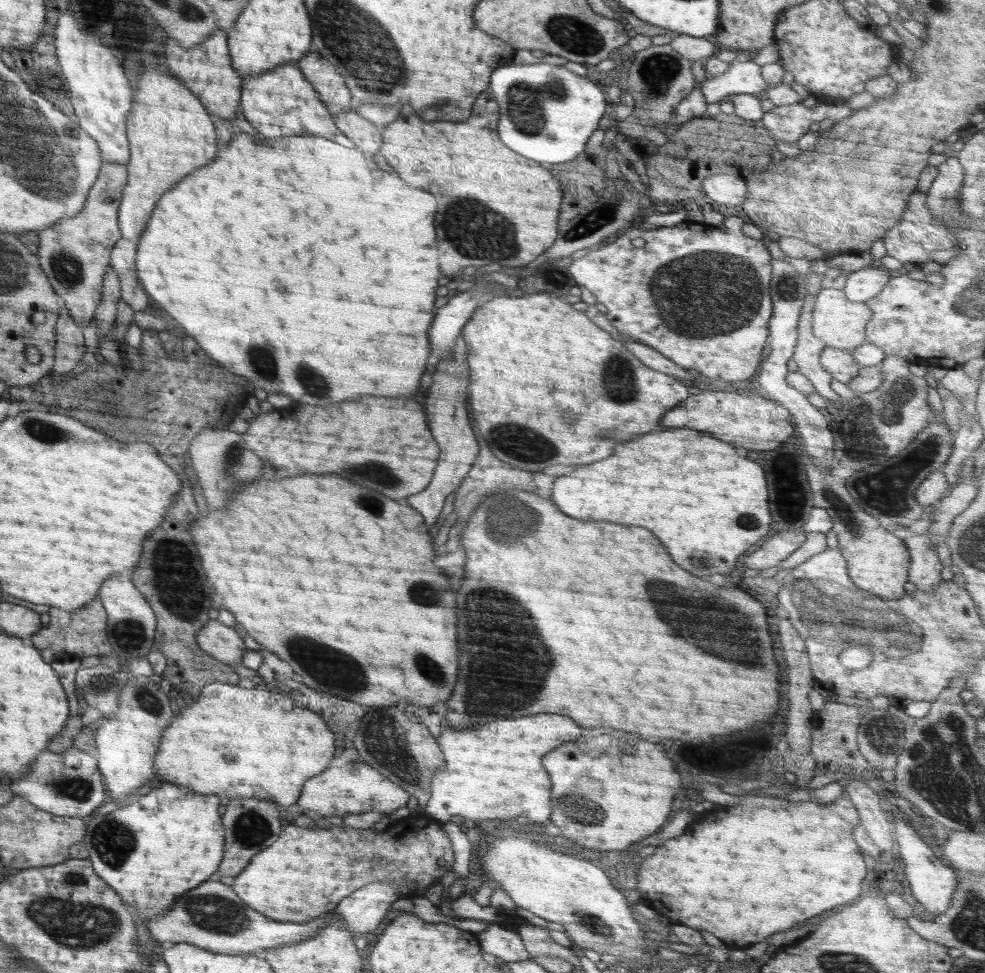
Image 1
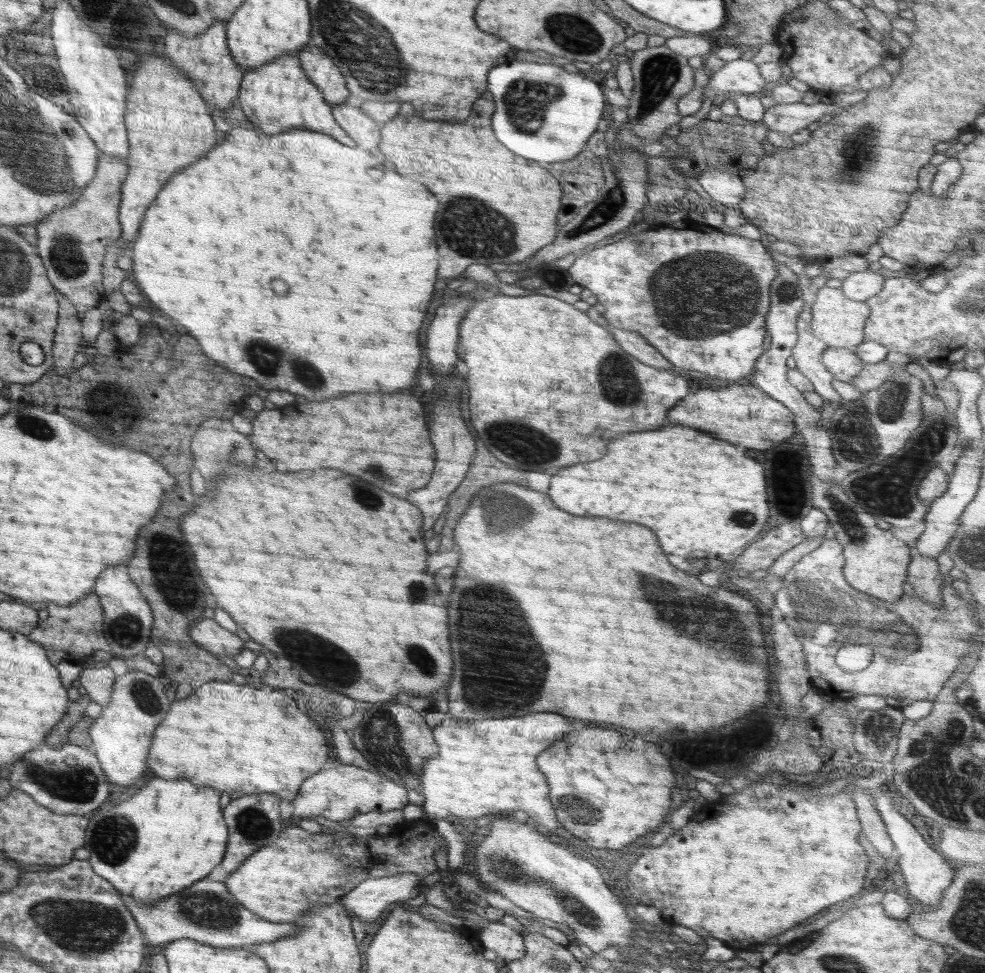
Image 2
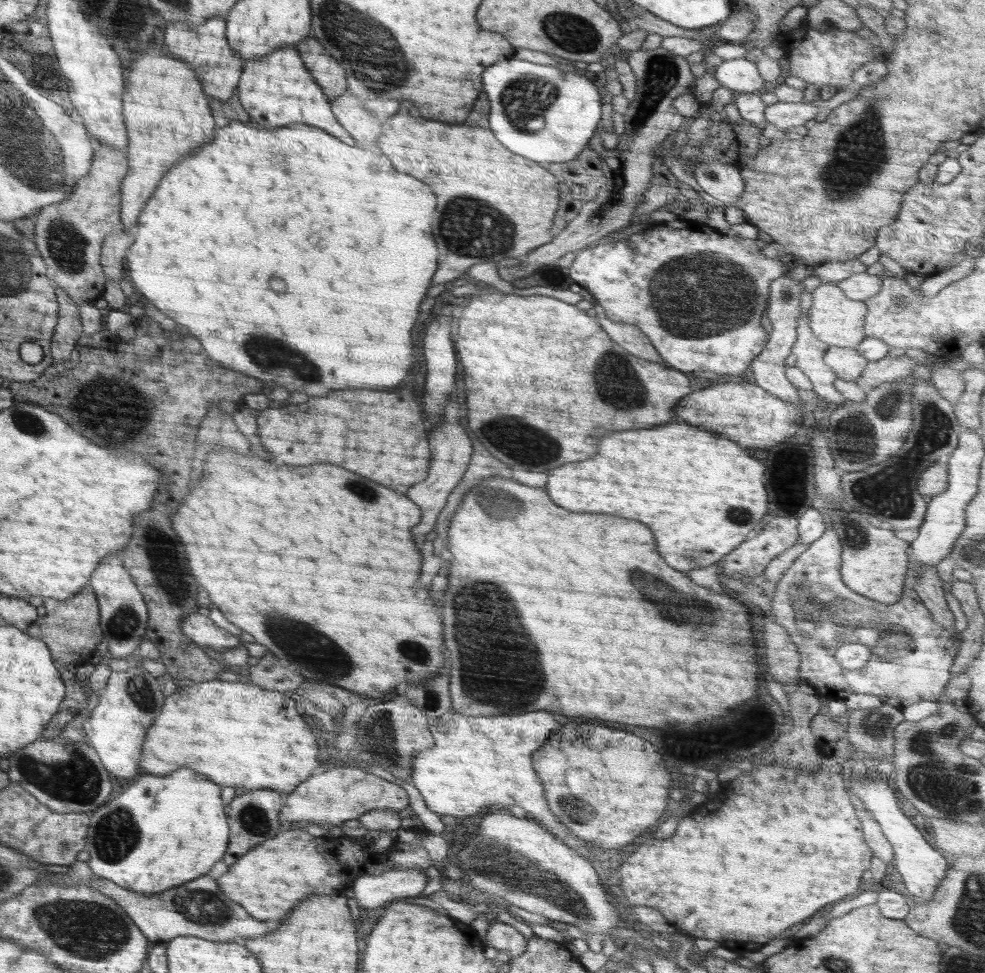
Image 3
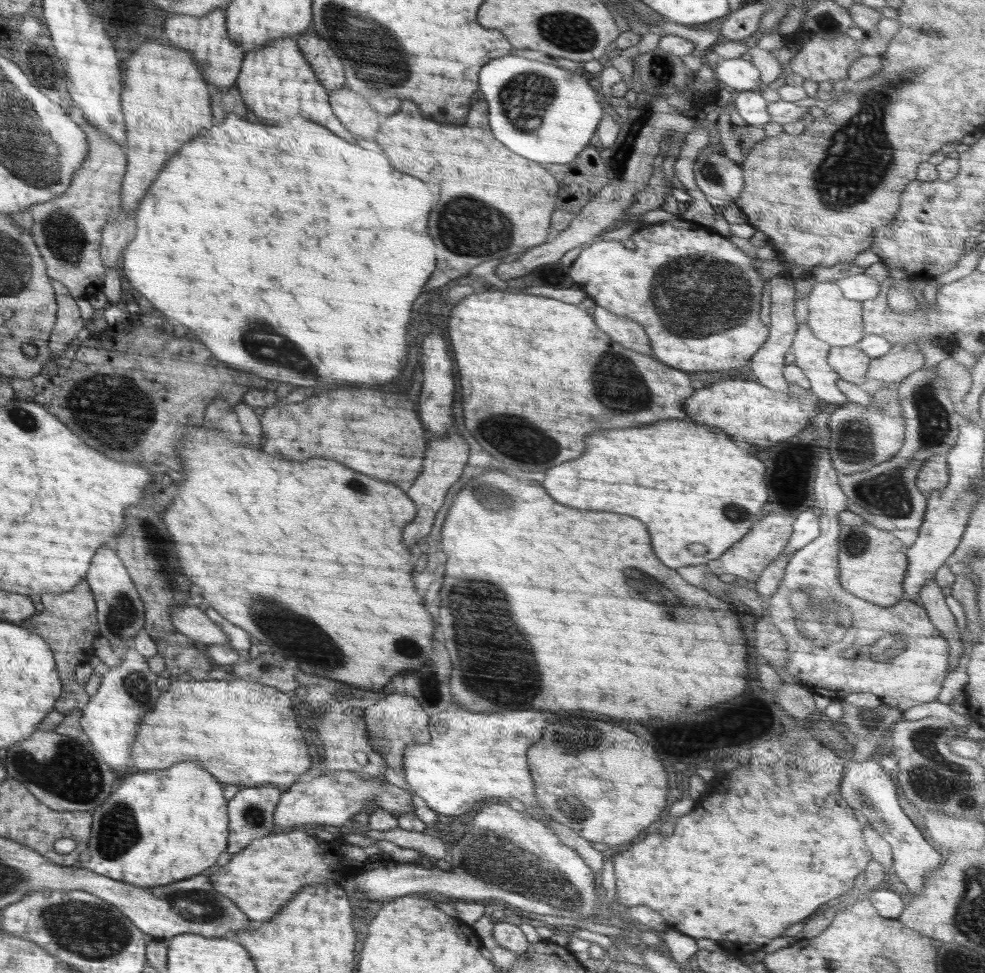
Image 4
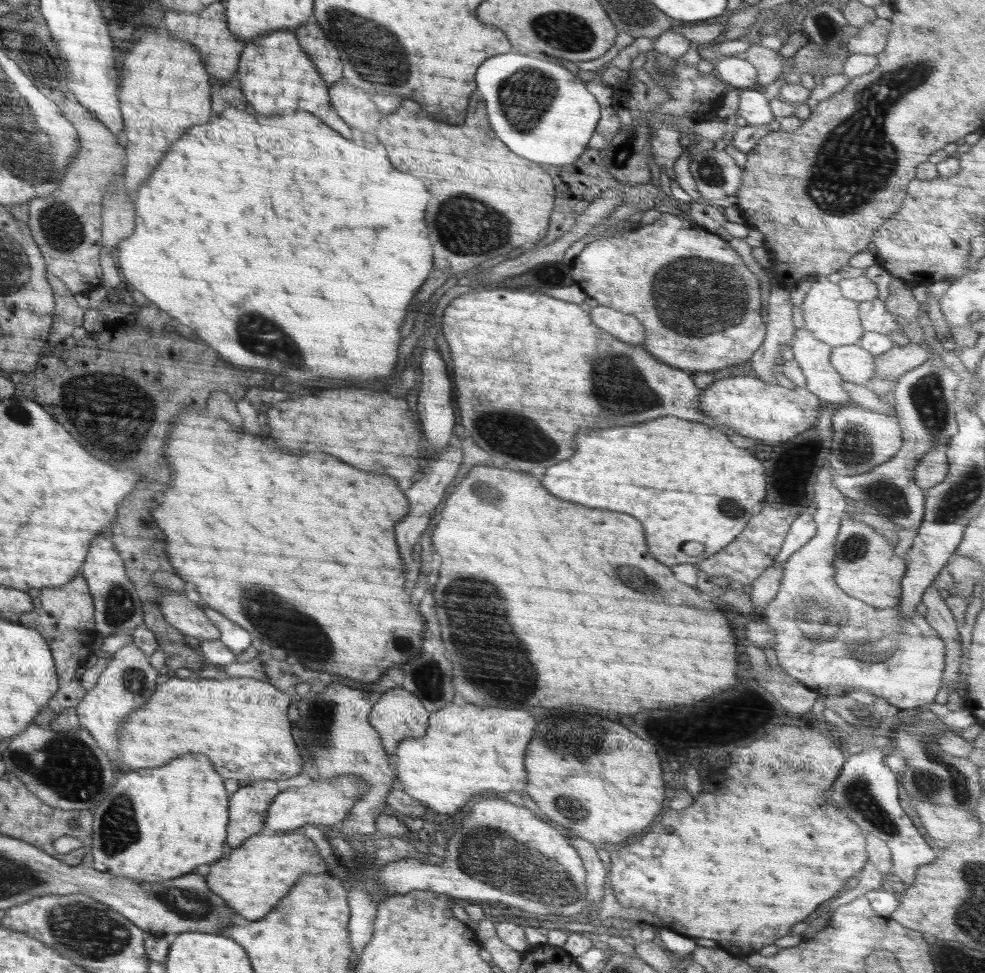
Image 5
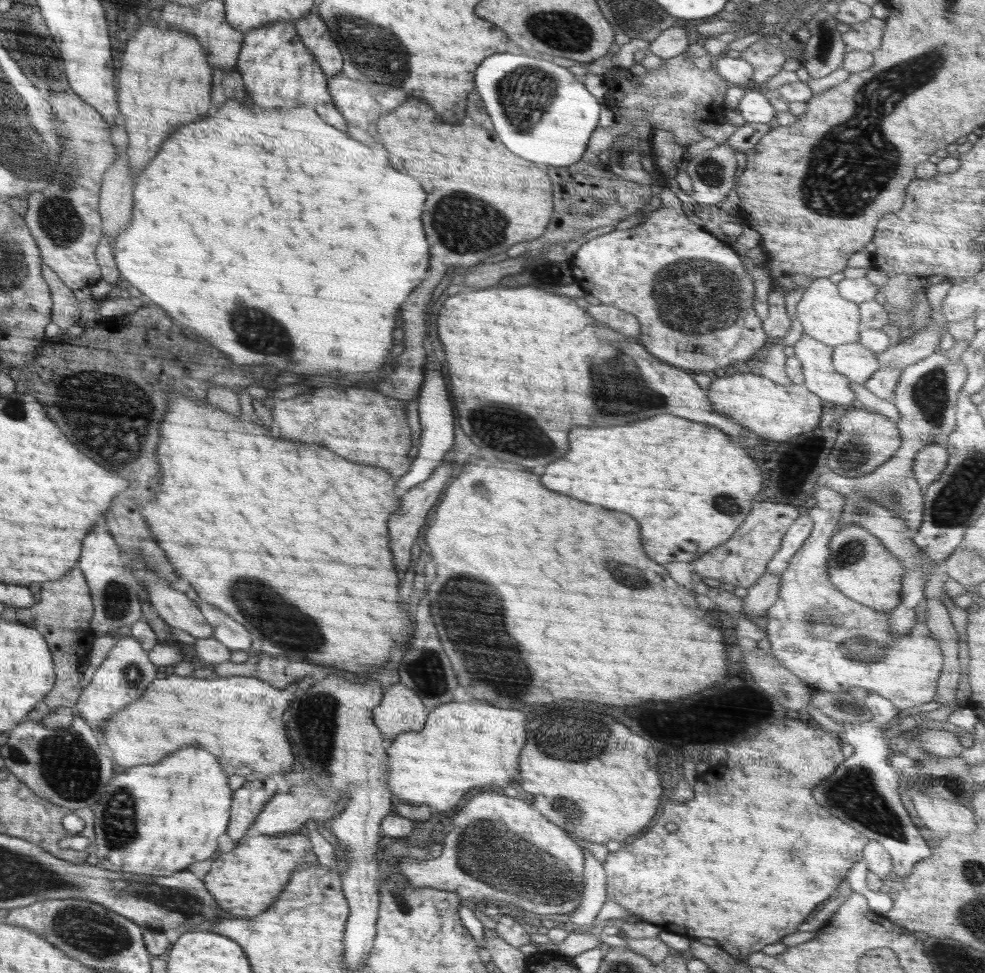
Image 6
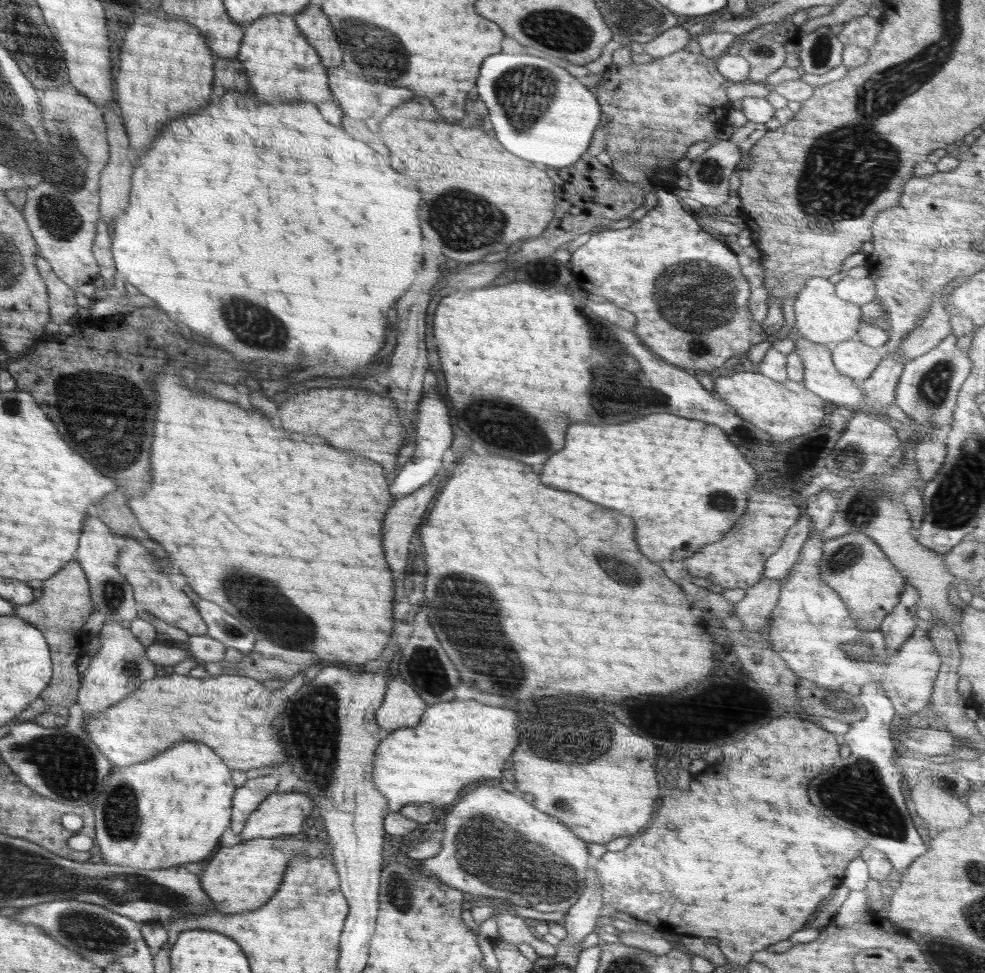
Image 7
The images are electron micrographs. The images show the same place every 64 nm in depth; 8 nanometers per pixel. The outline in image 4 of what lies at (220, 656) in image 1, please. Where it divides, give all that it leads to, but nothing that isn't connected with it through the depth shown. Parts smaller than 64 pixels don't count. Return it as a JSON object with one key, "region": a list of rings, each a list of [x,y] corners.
{"region":[[[188,602],[171,608],[171,619],[177,631],[193,641],[203,644],[227,644],[226,633],[206,616],[203,607],[190,606]]]}

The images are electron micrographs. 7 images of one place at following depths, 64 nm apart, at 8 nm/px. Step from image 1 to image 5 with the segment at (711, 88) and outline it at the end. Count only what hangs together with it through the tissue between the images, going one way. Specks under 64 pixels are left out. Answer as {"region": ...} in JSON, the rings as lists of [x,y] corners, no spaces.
{"region":[[[742,55],[723,57],[714,63],[714,73],[731,88],[741,90],[758,87],[757,70]]]}

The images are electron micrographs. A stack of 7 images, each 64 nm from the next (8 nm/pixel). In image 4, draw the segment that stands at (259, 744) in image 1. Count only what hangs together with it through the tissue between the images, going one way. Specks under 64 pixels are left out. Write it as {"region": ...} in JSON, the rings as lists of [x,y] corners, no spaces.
{"region":[[[226,678],[222,680],[200,680],[200,681],[181,681],[178,679],[173,679],[172,683],[166,691],[160,690],[160,696],[157,702],[152,706],[151,712],[148,713],[141,721],[138,727],[138,733],[136,738],[134,738],[134,743],[132,747],[132,754],[130,757],[131,766],[135,766],[139,770],[168,770],[170,766],[178,764],[178,762],[198,762],[200,766],[206,766],[206,770],[214,776],[218,782],[224,782],[224,784],[234,784],[239,788],[243,787],[255,787],[260,786],[260,784],[268,784],[268,782],[277,786],[286,786],[290,788],[294,783],[299,780],[302,774],[309,772],[310,765],[310,752],[308,752],[308,746],[304,742],[304,734],[302,730],[298,728],[298,720],[292,712],[292,698],[294,702],[296,699],[293,694],[288,694],[285,692],[280,692],[277,688],[272,688],[271,686],[266,686],[265,684],[258,684],[257,682],[252,682],[251,680],[244,680],[243,678]]]}

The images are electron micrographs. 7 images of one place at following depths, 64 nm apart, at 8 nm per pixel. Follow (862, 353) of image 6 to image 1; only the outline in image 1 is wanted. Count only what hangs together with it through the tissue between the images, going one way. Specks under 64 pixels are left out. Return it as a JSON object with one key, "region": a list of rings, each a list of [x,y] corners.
{"region":[[[826,346],[819,358],[820,364],[833,379],[848,384],[859,372],[862,366],[853,359],[850,351]]]}

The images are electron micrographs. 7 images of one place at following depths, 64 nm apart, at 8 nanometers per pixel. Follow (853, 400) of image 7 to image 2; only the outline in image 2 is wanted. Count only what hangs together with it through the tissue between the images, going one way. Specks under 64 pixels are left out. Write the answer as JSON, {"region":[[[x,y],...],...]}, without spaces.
{"region":[[[805,303],[803,311],[797,319],[797,343],[792,349],[792,358],[796,368],[810,379],[813,391],[820,395],[827,404],[840,404],[842,398],[834,391],[833,374],[822,364],[822,353],[827,349],[827,344],[814,336],[812,327],[811,304]]]}

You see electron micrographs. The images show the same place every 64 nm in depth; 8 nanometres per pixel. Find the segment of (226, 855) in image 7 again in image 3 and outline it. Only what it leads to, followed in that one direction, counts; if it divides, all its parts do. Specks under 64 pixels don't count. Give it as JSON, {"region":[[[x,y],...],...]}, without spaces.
{"region":[[[297,826],[293,829],[279,832],[272,840],[254,846],[254,850],[250,850],[248,854],[244,854],[220,880],[220,888],[222,892],[232,898],[234,902],[238,902],[250,916],[258,918],[258,920],[284,920],[290,910],[294,906],[298,906],[298,902],[302,902],[304,898],[312,896],[312,894],[332,894],[332,892],[344,892],[348,886],[353,886],[354,882],[363,875],[374,875],[377,873],[386,873],[393,868],[396,870],[404,870],[409,868],[410,871],[418,870],[427,872],[432,865],[437,865],[428,851],[424,847],[418,845],[396,843],[390,845],[384,852],[373,852],[370,846],[373,845],[371,840],[366,840],[364,837],[345,838],[339,833],[335,833],[332,838],[314,837],[302,827]]]}

